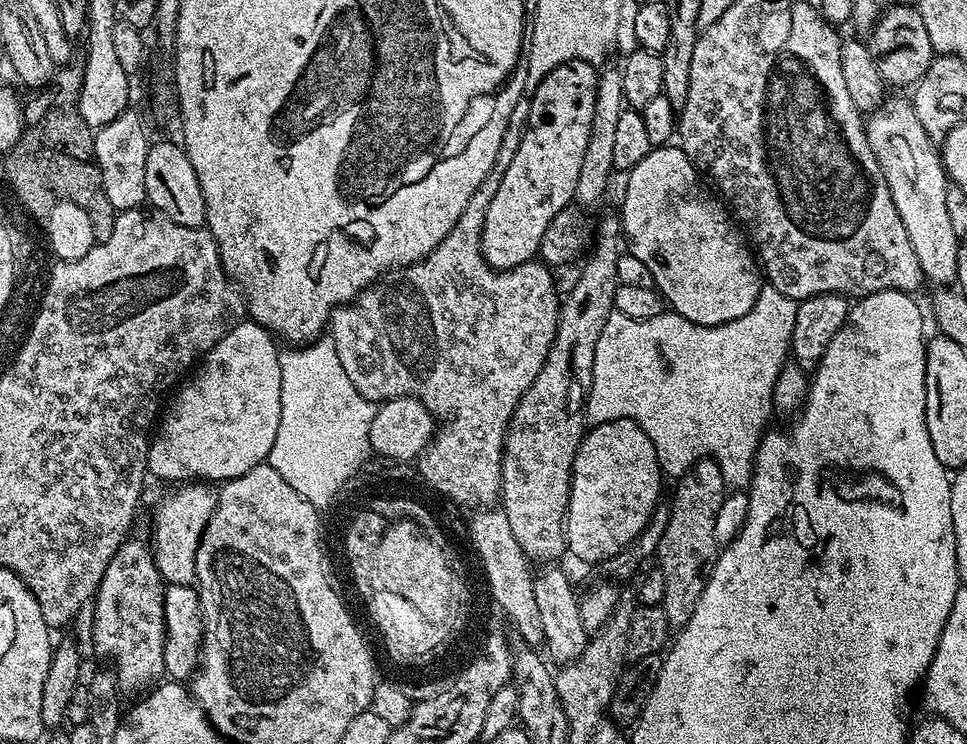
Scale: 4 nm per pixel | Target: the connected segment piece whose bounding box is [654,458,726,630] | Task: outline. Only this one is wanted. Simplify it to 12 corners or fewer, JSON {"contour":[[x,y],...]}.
{"contour":[[718,462],[675,484],[654,556],[668,627],[690,622],[716,564]]}

